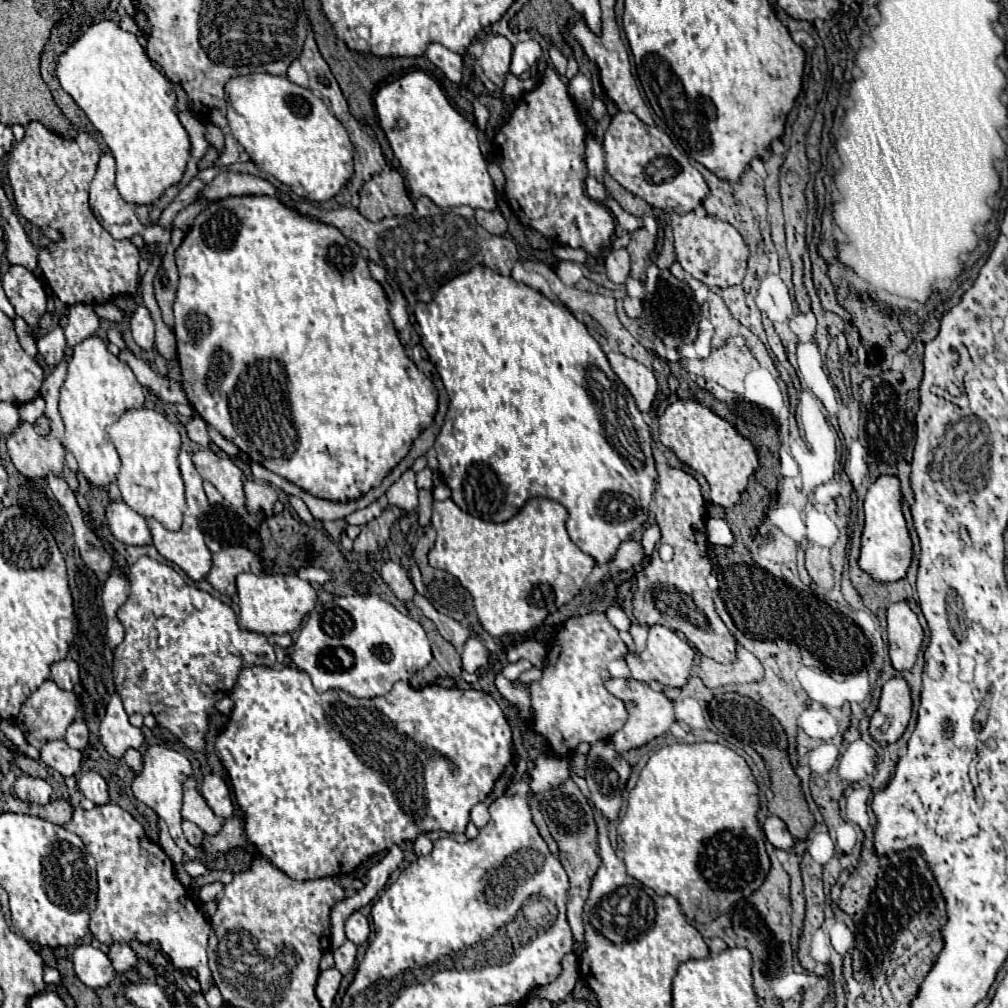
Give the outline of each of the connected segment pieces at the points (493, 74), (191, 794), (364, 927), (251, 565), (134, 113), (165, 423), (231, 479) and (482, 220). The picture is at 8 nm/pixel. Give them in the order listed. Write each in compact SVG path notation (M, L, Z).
M490 35L480 57L480 67L484 69L486 77L498 87L504 85L504 79L510 73L510 57L512 57L510 41L502 35Z
M194 777L184 781L184 805L181 808L182 819L196 823L206 835L216 835L222 827L222 819L208 807L206 799L198 791L198 783Z
M356 911L356 913L352 913L352 915L346 919L344 931L346 931L346 937L348 937L352 943L362 945L362 943L368 939L368 935L370 935L368 919L366 919L360 911Z
M226 547L212 555L212 569L208 573L208 583L222 595L236 595L236 575L240 573L262 575L262 563L256 553L246 547Z
M112 21L94 23L60 57L56 75L64 91L72 95L72 99L86 113L90 123L100 131L102 139L110 147L116 159L116 187L126 203L152 205L164 195L168 187L182 181L186 163L190 159L190 139L174 109L176 93L172 83L168 83L166 77L152 67L146 49L138 43L136 35L122 31L120 25Z
M142 407L126 411L106 431L122 461L116 483L124 503L142 517L154 517L166 529L178 531L186 511L184 481L178 467L178 453L182 445L178 429L162 413Z
M198 449L192 453L192 463L200 477L212 483L232 507L242 507L246 503L244 475L228 457L218 457L210 449Z
M476 211L476 221L492 235L504 235L506 233L506 219L500 211Z

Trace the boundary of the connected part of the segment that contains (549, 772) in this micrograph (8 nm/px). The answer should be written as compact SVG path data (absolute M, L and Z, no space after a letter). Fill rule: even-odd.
M548 753L546 757L538 757L536 765L532 765L526 775L532 777L532 793L542 795L552 787L560 787L560 783L564 783L564 779L570 777L570 771L566 769L566 759Z

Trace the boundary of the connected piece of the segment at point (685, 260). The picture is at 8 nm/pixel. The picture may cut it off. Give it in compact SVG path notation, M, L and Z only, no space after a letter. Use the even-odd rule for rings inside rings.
M698 206L686 215L672 213L670 225L674 231L674 249L678 263L694 279L702 281L708 287L720 287L720 289L734 287L744 279L750 251L742 235L730 223L708 217L704 207Z

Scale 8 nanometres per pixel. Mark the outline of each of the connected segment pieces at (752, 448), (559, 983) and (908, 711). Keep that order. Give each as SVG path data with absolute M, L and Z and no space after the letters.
M678 399L666 409L658 422L658 439L668 447L690 473L700 473L710 485L710 501L722 507L734 507L748 487L748 479L758 469L756 445L746 439L734 425L700 403L682 403Z
M570 951L562 959L562 973L560 973L560 977L554 983L546 985L546 987L538 987L534 991L534 995L540 997L540 999L548 999L550 1003L560 1003L560 1001L570 997L576 979L578 979L578 955Z
M892 677L882 687L878 711L870 721L870 735L880 743L894 743L902 737L912 717L910 685L902 677Z

